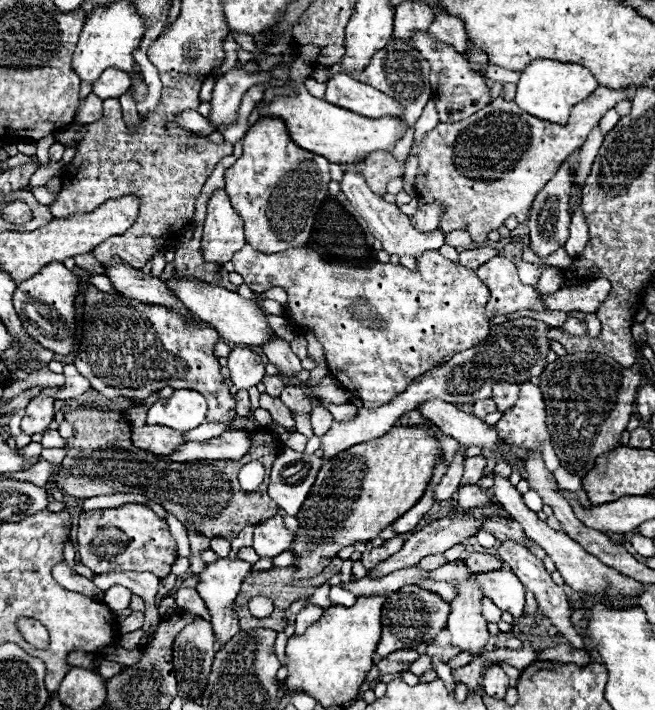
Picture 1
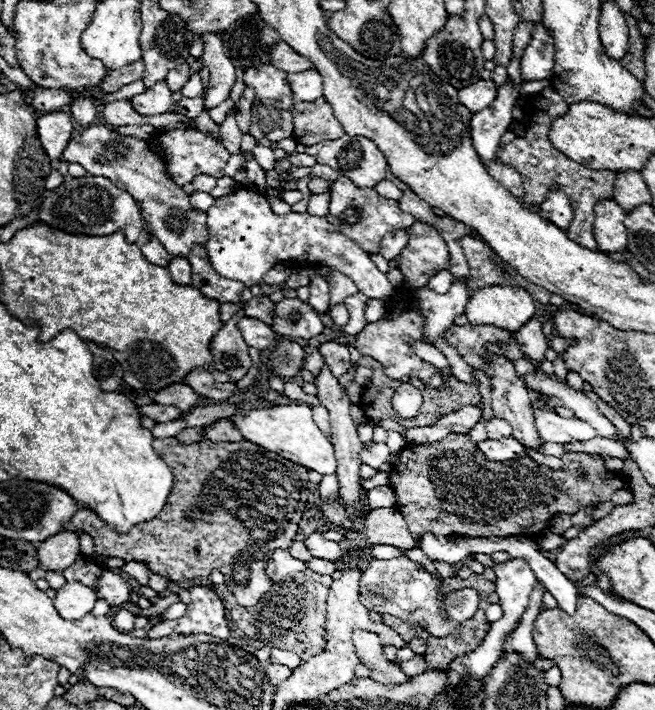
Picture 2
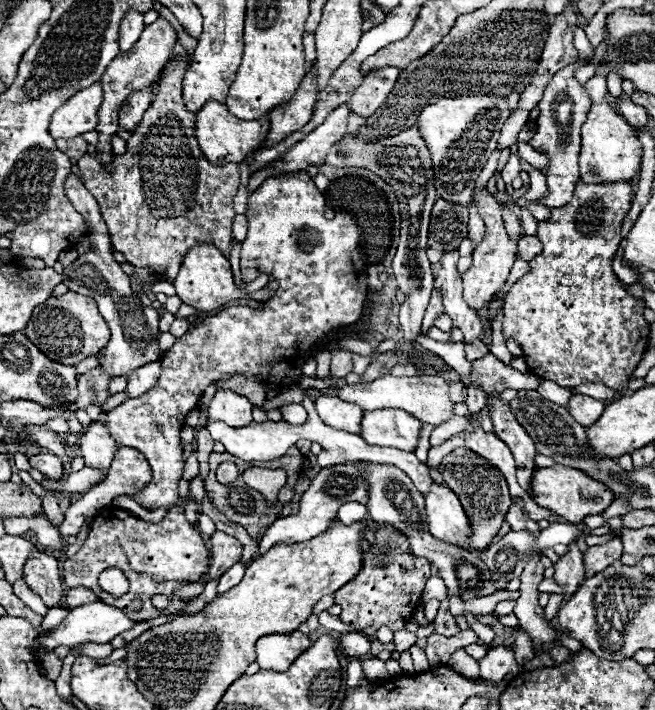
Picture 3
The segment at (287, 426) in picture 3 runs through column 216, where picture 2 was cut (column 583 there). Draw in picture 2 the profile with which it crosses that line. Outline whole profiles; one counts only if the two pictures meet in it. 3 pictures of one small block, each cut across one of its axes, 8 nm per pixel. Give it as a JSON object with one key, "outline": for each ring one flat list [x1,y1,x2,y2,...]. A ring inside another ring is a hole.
{"outline":[[534,410,534,422,542,442,568,444,596,436,596,430,578,418,560,418,554,410]]}

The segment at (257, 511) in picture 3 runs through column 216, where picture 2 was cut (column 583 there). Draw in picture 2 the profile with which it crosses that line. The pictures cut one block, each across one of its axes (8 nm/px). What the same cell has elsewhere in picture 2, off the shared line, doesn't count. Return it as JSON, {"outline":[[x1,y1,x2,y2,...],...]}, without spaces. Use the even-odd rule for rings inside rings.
{"outline":[[448,434,446,438,442,438,442,440,438,440,438,442,432,442,432,444,414,444,414,446,406,446,406,448,400,450,398,464,396,464,396,468,390,472,390,488,392,488,394,494,396,494,396,508,398,508,400,514,404,516,404,520,406,520,406,524,408,524,408,528,410,528,410,534,412,534,412,538,416,540,416,544,418,544,420,536,426,534,426,532,432,532,432,534,436,534,436,536,454,536,454,534,456,534,456,536,472,536,472,538,476,538,476,536,486,536,486,538,502,536,502,538,504,538,504,536,520,536,520,534,524,534,524,536,528,536,528,534,538,534,538,532,542,532,542,530,548,528,548,520,552,520,554,514,570,514,570,516,572,516,572,514,576,514,578,510,582,510,582,508,586,508,586,506,598,508,598,506,604,504,604,502,614,502,616,506,632,504,632,502,634,502,632,488,630,488,630,484,626,484,624,480,626,480,626,478,620,476,618,472,610,472,610,470,602,464,602,460,600,460,598,456,584,454,584,452,574,452,574,454,572,454,572,468,570,468,570,470,552,470,552,468,548,468,548,466,542,466,542,464,534,462,534,460,528,458,528,456,516,458,516,460,506,460,506,462,490,462,490,460,486,460,486,456,476,448,476,444,472,444,472,442,468,440,466,434],[580,466,588,468,588,480,580,480,580,478,578,478,576,470,578,470]]}

